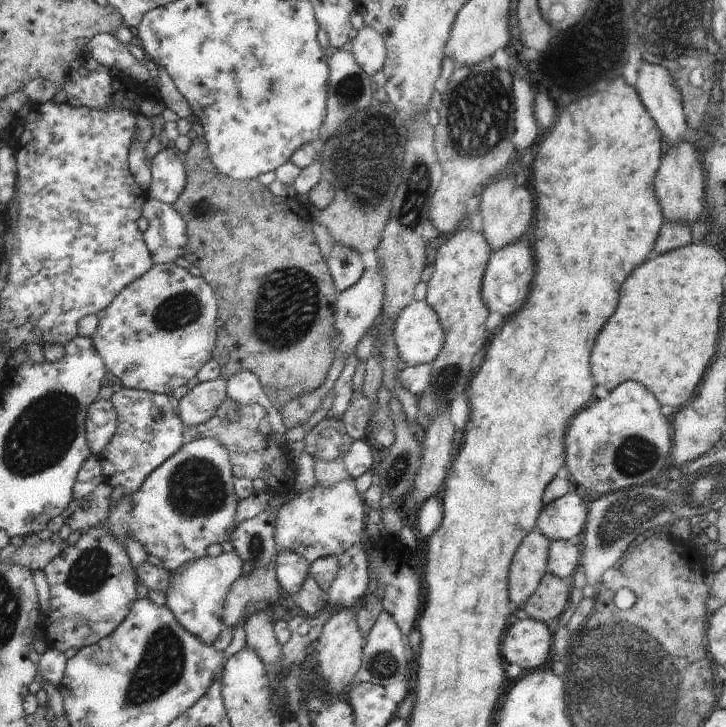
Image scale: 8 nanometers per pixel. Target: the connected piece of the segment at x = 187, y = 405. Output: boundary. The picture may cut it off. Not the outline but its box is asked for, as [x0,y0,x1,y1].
[178,376,227,425]

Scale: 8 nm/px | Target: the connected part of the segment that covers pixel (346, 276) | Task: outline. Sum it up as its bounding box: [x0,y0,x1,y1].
[326,244,365,291]

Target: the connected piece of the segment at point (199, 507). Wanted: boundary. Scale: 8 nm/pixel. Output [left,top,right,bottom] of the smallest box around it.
[61,438,240,573]

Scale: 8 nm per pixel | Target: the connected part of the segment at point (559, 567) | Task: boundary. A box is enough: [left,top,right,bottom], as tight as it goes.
[547,541,581,581]

